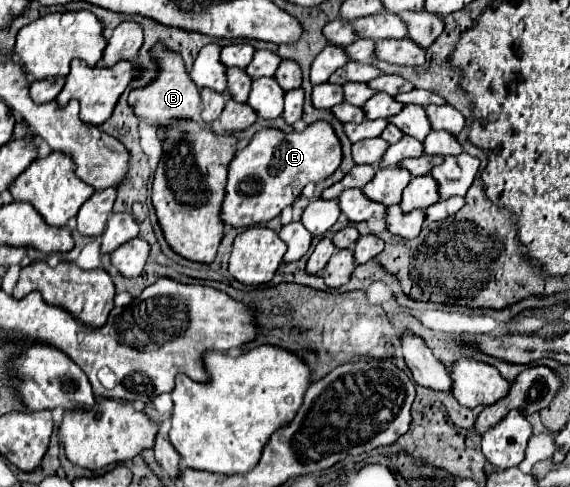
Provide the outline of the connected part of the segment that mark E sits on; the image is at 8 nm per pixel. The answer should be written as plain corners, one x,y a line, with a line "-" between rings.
326,121
308,125
302,133
284,133
278,129
262,129
254,139
238,151
228,167
226,197
222,201
220,219
230,227
254,227
282,213
284,207
302,193
308,183
330,177
342,161
340,141

